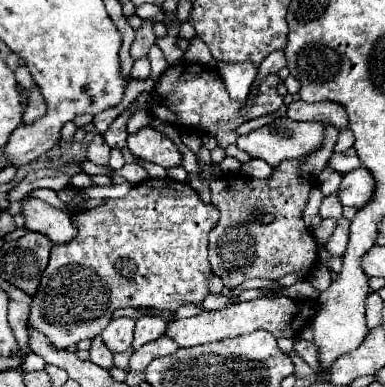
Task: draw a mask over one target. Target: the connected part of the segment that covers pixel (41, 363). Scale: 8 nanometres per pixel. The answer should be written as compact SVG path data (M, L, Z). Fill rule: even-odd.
M27 354L25 356L25 364L23 364L23 370L43 370L45 368L45 360L37 354Z

